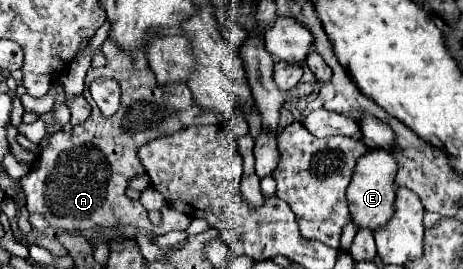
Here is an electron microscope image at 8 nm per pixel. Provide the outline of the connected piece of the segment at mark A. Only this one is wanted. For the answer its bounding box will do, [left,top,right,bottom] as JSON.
[22,38,222,236]

